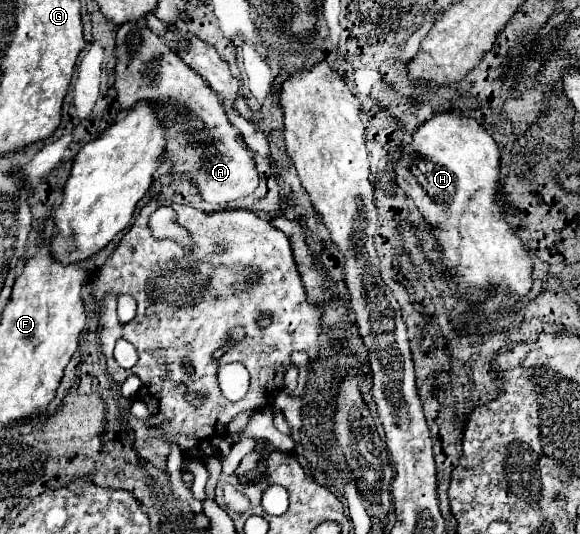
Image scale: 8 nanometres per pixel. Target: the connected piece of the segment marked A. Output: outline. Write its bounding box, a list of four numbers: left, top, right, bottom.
[114,27,258,205]

